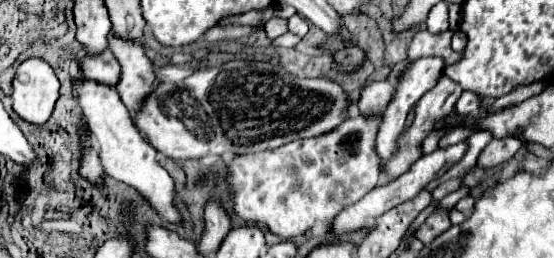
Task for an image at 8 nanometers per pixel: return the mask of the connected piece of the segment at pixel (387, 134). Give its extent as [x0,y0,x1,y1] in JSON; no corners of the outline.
[377,57,445,163]

